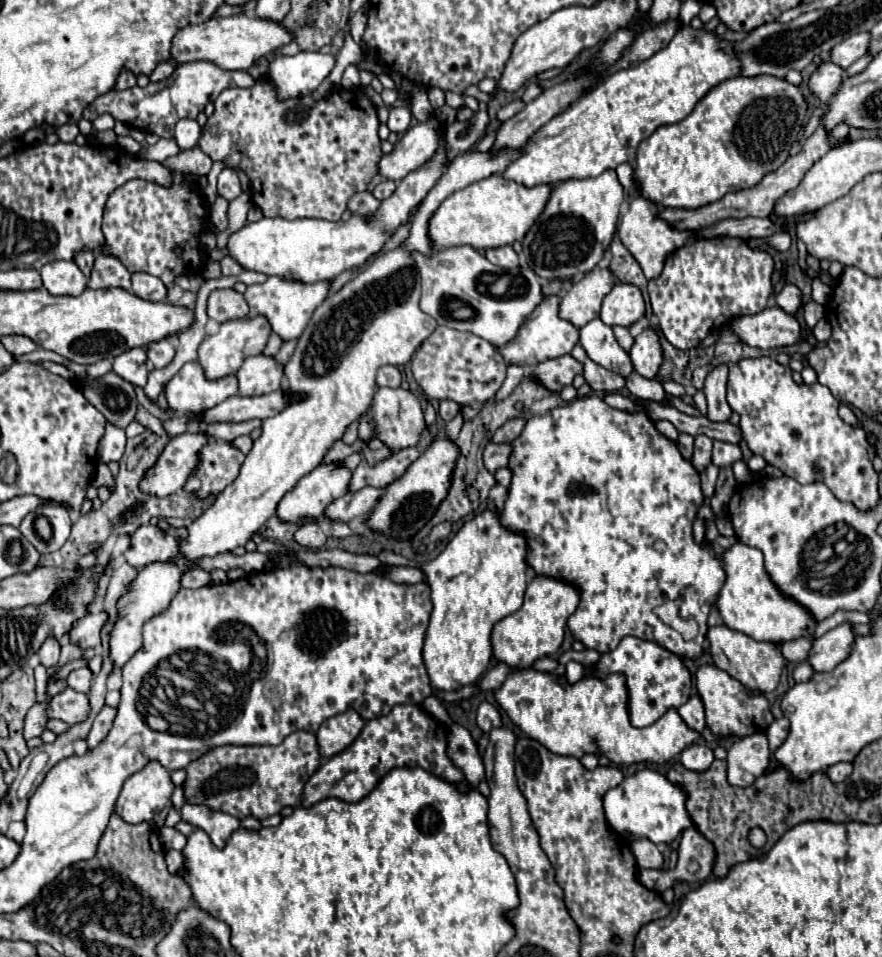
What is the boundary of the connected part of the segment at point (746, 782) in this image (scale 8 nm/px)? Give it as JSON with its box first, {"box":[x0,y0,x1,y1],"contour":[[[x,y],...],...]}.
{"box":[727,734,771,788],"contour":[[[751,734],[735,740],[727,750],[727,780],[731,786],[747,788],[769,768],[771,752],[765,734]]]}

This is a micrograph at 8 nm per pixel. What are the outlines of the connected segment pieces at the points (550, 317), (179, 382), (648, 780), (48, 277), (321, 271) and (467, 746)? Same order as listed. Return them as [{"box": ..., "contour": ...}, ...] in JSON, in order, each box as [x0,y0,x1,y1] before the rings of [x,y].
[{"box":[497,294,579,366],"contour":[[[557,294],[547,296],[527,318],[525,324],[521,326],[521,332],[517,336],[517,340],[513,344],[509,344],[509,348],[497,348],[501,352],[501,356],[505,356],[507,364],[521,364],[521,366],[535,366],[541,360],[547,358],[557,358],[565,352],[571,352],[573,346],[579,340],[579,328],[573,326],[571,322],[563,320],[559,316],[559,304],[561,298]]]},{"box":[167,362,239,414],"contour":[[[187,362],[167,384],[167,402],[179,414],[199,412],[239,394],[237,376],[223,376],[217,380],[205,378],[199,362]]]},{"box":[605,770,691,842],"contour":[[[639,770],[627,776],[619,786],[611,788],[605,798],[605,816],[613,830],[629,832],[635,838],[649,838],[651,842],[673,842],[683,830],[691,828],[689,812],[685,808],[685,790],[667,780],[657,770]]]},{"box":[41,260,87,296],"contour":[[[55,260],[41,268],[43,288],[53,296],[79,296],[87,288],[87,276],[73,260]]]},{"box":[227,148,445,284],"contour":[[[439,148],[433,156],[433,160],[429,160],[429,164],[423,164],[417,172],[411,172],[409,176],[405,176],[397,190],[393,192],[393,196],[389,196],[387,200],[381,202],[381,206],[377,208],[375,214],[371,216],[351,216],[347,222],[339,220],[339,222],[329,222],[329,220],[285,220],[285,218],[263,218],[259,222],[251,222],[245,224],[239,232],[231,234],[229,242],[227,242],[227,250],[229,254],[247,270],[255,270],[255,272],[263,272],[267,276],[279,276],[283,280],[297,280],[303,284],[315,284],[315,282],[323,282],[323,280],[335,280],[339,274],[343,274],[345,270],[351,268],[359,268],[363,266],[371,256],[375,256],[377,252],[381,252],[383,244],[395,234],[395,230],[403,224],[409,222],[409,214],[421,204],[421,200],[427,196],[429,188],[433,188],[433,184],[437,182],[437,176],[441,176],[441,172],[445,172],[445,156],[443,156],[443,148]]]},{"box":[449,724,485,786],"contour":[[[453,724],[449,728],[449,758],[463,770],[471,786],[479,786],[485,780],[483,760],[479,756],[477,744],[473,742],[467,728]]]}]

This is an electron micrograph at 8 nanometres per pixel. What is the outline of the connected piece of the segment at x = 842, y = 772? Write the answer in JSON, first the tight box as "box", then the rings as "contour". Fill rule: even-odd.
{"box":[827,762,851,782],"contour":[[[839,762],[839,764],[833,764],[827,768],[827,776],[833,780],[833,782],[841,782],[849,776],[851,772],[851,764],[849,762]]]}

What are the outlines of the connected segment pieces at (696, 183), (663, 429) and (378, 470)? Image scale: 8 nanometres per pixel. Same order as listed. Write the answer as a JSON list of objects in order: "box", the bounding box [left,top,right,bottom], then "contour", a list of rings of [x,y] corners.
[{"box":[635,76,807,208],"contour":[[[737,76],[737,78],[729,78],[721,84],[717,84],[713,90],[709,90],[705,94],[705,98],[693,108],[693,112],[677,122],[677,124],[667,124],[667,126],[659,126],[649,138],[645,138],[641,144],[639,144],[639,150],[637,150],[637,168],[635,168],[635,176],[637,176],[637,182],[639,182],[639,194],[653,200],[655,204],[663,204],[667,208],[701,208],[701,204],[711,204],[711,202],[717,202],[721,200],[725,194],[729,192],[739,192],[739,190],[745,190],[745,188],[753,188],[757,186],[769,172],[775,172],[787,158],[789,158],[789,150],[791,146],[797,142],[797,138],[801,136],[803,132],[803,126],[805,126],[805,116],[807,116],[807,102],[801,94],[801,90],[795,86],[795,84],[789,84],[785,78],[777,78],[777,76],[753,76],[753,78],[745,78],[745,76]]]},{"box":[655,420,679,441],"contour":[[[659,420],[655,422],[655,426],[657,430],[662,433],[664,436],[669,438],[672,441],[676,441],[679,436],[678,430],[675,428],[673,424],[671,424],[667,420]]]},{"box":[349,448,419,490],"contour":[[[403,448],[397,454],[389,456],[387,460],[377,462],[375,466],[369,466],[365,460],[361,460],[359,466],[353,470],[353,484],[349,486],[349,490],[361,490],[365,486],[385,488],[391,482],[399,480],[417,458],[419,458],[417,448]]]}]

